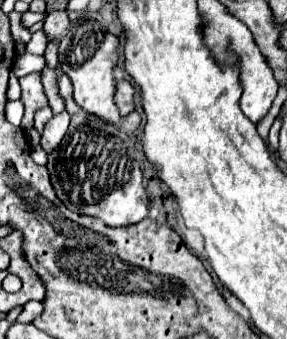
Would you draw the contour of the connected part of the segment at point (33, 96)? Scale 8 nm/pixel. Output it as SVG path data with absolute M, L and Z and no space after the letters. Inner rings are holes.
M35 72L19 79L21 87L21 97L23 104L25 104L25 116L21 122L23 130L31 130L33 128L33 118L35 112L41 108L49 106L43 82L41 82L41 74Z

